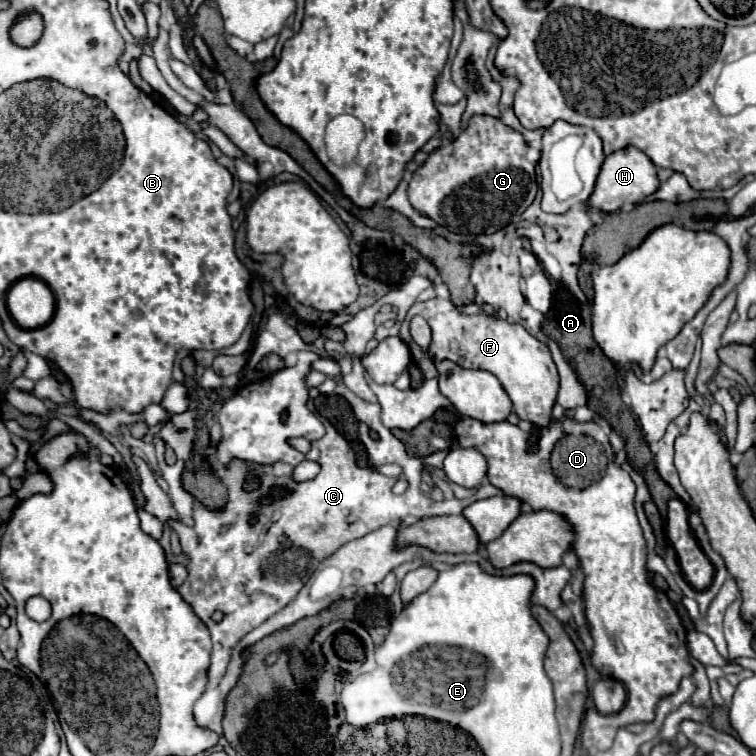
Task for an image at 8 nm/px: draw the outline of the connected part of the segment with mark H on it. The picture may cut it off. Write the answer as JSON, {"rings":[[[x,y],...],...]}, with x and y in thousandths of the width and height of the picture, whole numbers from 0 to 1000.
{"rings":[[[829,193],[827,198],[816,198],[800,209],[790,243],[787,243],[787,254],[782,257],[776,272],[784,272],[795,280],[813,280],[827,267],[848,270],[856,259],[866,257],[872,251],[872,246],[874,246],[874,238],[869,233],[869,222],[858,212],[858,206],[848,204],[848,198],[843,198],[840,193]]]}

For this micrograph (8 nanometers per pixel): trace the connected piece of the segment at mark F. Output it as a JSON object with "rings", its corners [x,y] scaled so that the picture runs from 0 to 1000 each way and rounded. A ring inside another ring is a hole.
{"rings":[[[573,394],[565,399],[552,399],[538,413],[538,421],[530,429],[528,442],[544,460],[544,471],[552,479],[552,484],[560,489],[562,500],[578,500],[575,481],[581,476],[597,476],[610,487],[618,489],[644,489],[660,500],[668,519],[673,521],[679,532],[679,542],[687,548],[689,556],[702,556],[708,563],[721,566],[729,556],[729,540],[737,526],[739,516],[739,500],[737,500],[737,484],[726,468],[726,460],[702,444],[694,431],[676,429],[657,415],[610,415],[610,410],[589,394]],[[546,418],[560,418],[570,437],[573,450],[567,466],[560,468],[557,458],[552,458],[541,444],[541,426]]]}

